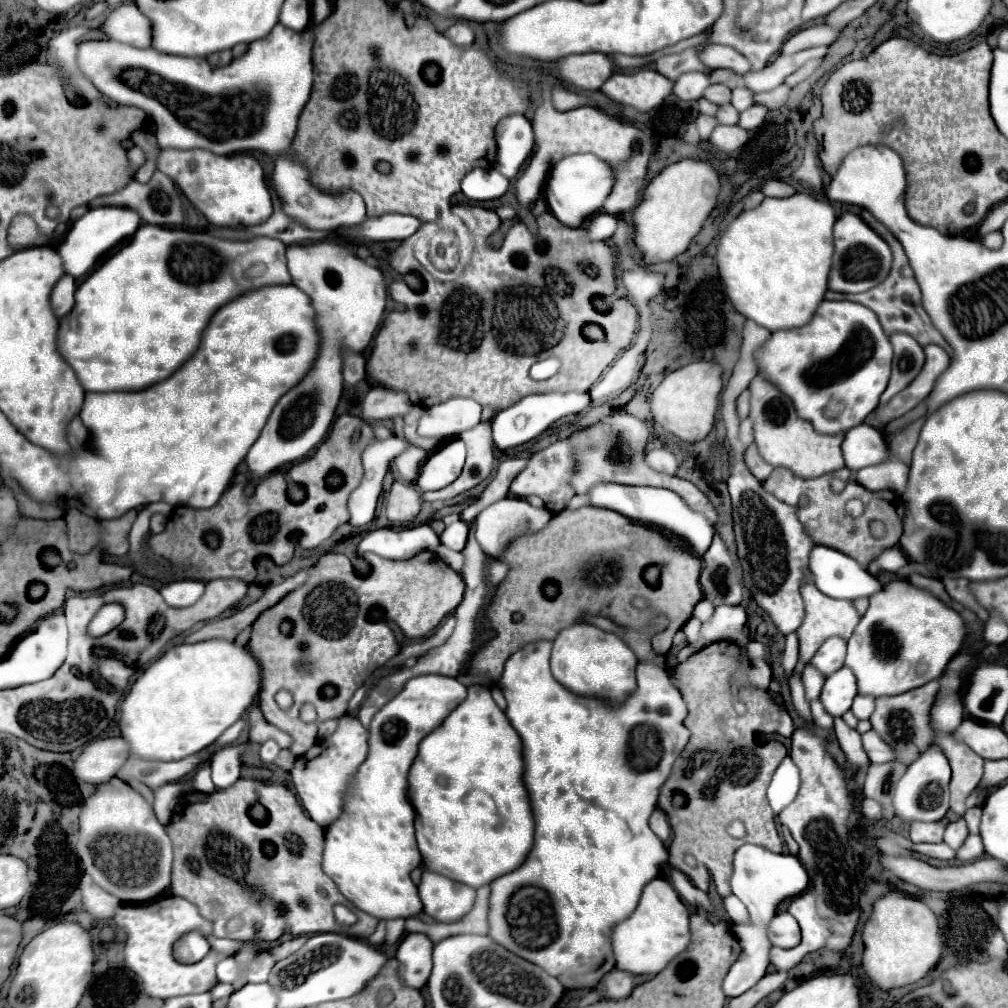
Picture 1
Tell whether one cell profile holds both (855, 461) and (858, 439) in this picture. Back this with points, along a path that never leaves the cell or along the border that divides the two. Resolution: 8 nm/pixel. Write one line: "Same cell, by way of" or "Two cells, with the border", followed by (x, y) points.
Same cell, by way of (854, 450)

